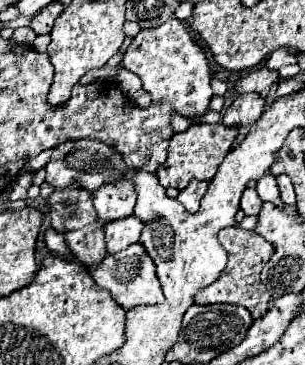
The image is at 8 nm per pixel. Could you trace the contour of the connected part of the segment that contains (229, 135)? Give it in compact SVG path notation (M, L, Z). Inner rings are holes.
M193 123L185 133L175 133L169 143L169 155L167 161L157 169L157 179L163 187L175 187L185 189L193 179L199 181L211 181L223 163L225 155L231 149L231 143L237 137L237 129L229 129L221 123L209 125L209 123Z

